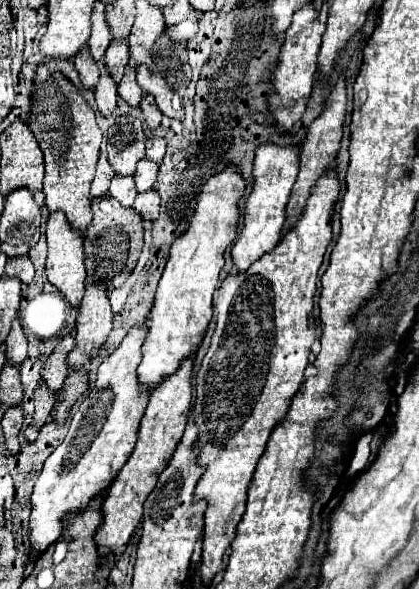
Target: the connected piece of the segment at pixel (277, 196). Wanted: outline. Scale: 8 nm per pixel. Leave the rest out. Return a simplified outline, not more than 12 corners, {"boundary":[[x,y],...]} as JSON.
{"boundary":[[257,147],[233,263],[275,249],[299,147]]}

